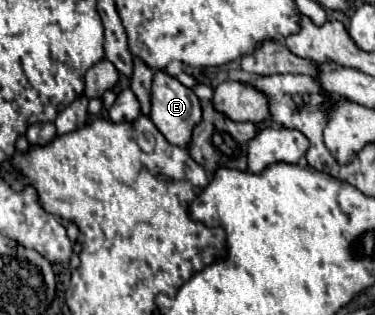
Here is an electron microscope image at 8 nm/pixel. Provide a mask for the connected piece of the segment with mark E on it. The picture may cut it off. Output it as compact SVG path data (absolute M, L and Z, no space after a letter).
M165 70L153 72L153 86L151 86L151 122L157 126L157 130L167 138L169 144L175 146L187 146L193 126L201 120L201 102L195 96L195 92L187 86L183 86L175 76L167 74Z

